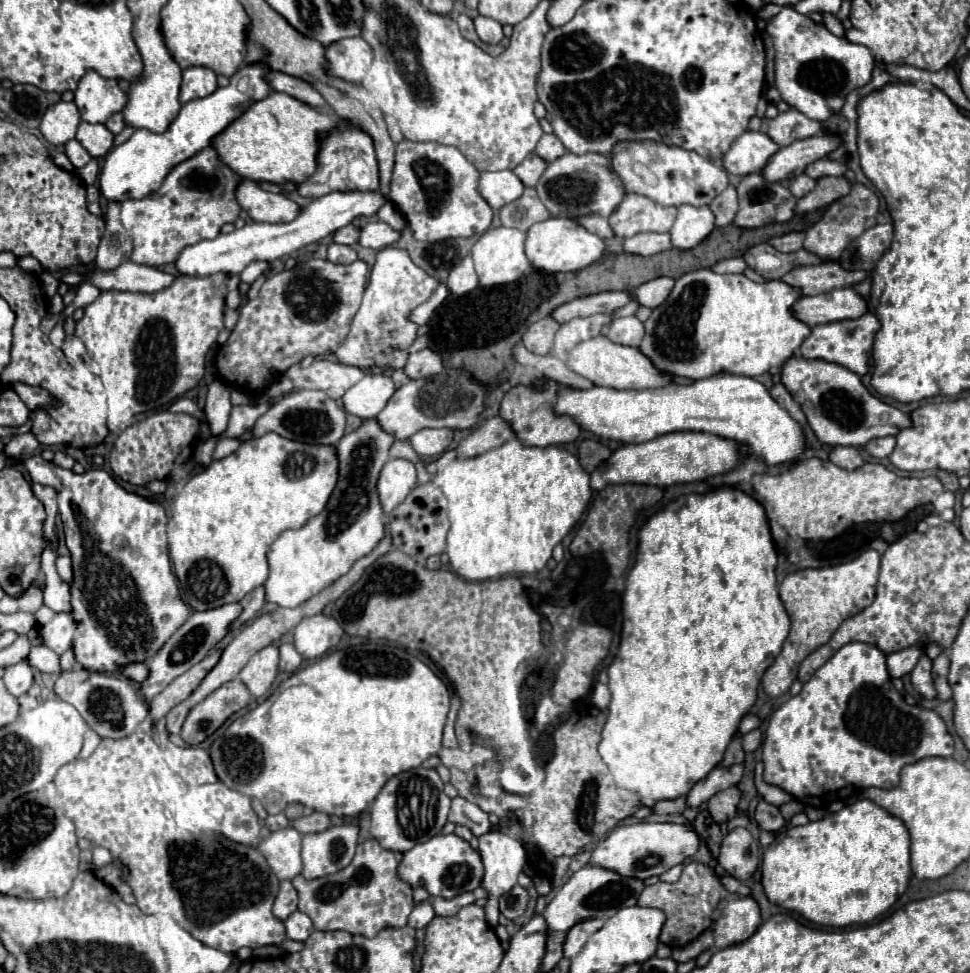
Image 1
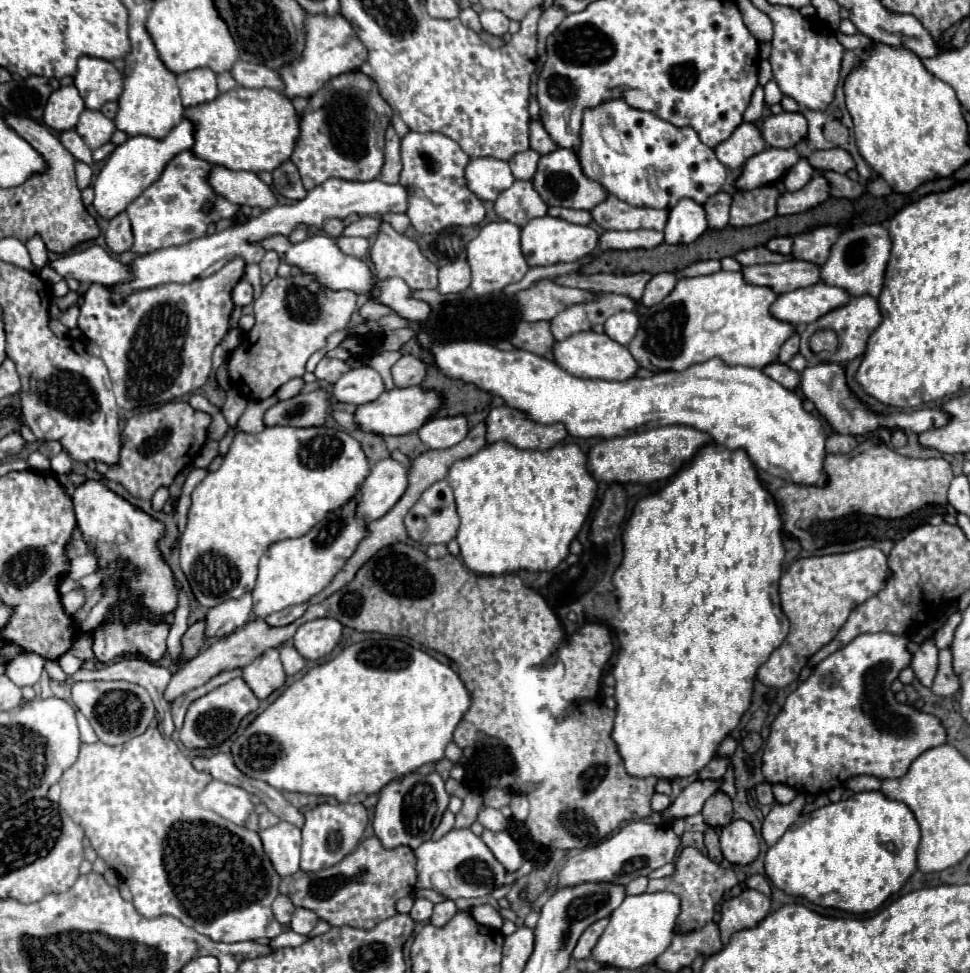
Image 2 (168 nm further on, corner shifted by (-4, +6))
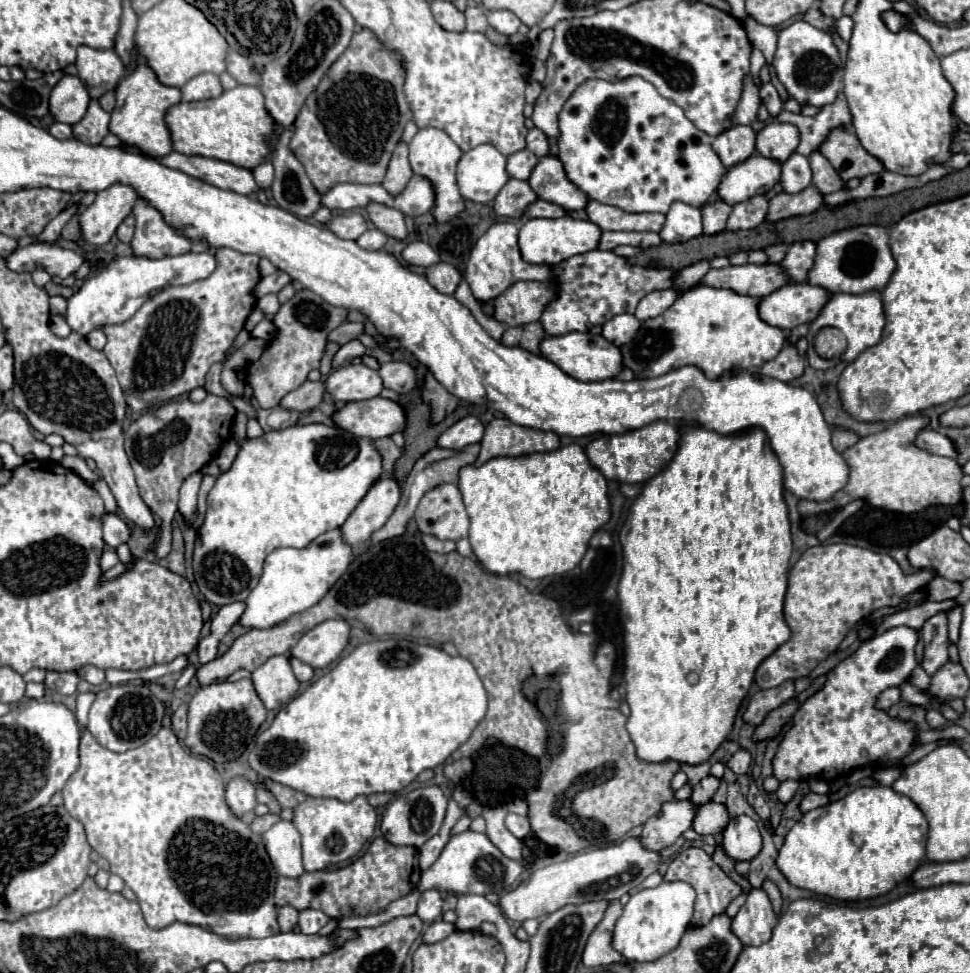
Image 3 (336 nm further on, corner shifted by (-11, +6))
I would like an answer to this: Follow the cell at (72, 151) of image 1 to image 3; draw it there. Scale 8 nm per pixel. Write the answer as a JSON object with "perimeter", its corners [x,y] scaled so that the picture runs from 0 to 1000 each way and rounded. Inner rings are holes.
{"perimeter":[[[55,126],[55,128],[51,131],[51,137],[53,137],[55,141],[59,141],[59,143],[71,143],[71,141],[75,141],[73,131],[71,131],[69,126]]]}

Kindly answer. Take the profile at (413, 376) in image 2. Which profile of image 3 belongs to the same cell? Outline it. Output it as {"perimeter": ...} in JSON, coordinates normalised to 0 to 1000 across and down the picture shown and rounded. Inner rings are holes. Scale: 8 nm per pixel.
{"perimeter":[[[395,373],[391,377],[391,387],[395,390],[397,400],[405,400],[411,406],[422,404],[428,398],[428,381],[420,373]]]}

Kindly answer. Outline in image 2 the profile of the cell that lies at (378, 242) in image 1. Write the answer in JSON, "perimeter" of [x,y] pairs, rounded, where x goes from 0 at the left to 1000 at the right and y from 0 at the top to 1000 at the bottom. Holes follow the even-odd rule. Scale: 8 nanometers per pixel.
{"perimeter":[[[373,223],[373,225],[369,225],[367,229],[361,229],[361,231],[355,235],[353,242],[367,242],[367,244],[377,244],[377,246],[381,246],[381,244],[388,242],[390,235],[392,235],[392,225],[388,225],[388,223]]]}

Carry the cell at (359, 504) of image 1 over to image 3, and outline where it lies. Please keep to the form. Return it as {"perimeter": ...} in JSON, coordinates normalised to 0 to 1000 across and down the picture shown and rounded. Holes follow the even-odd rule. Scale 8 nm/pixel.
{"perimeter":[[[337,546],[327,552],[314,564],[290,562],[277,568],[271,581],[271,591],[265,603],[253,616],[253,628],[246,634],[246,642],[257,646],[277,646],[300,632],[312,630],[333,616],[333,612],[343,603],[343,599],[356,589],[364,575],[364,564],[352,554],[352,546]]]}

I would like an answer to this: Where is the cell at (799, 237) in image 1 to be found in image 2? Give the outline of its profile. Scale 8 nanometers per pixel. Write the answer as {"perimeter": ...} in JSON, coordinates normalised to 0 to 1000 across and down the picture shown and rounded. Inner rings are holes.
{"perimeter":[[[796,244],[792,250],[790,250],[790,254],[794,256],[794,258],[800,258],[800,260],[814,260],[816,258],[816,244]]]}

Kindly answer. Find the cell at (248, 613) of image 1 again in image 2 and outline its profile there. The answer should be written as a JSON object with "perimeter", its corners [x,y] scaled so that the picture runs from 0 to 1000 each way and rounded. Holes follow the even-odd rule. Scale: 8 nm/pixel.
{"perimeter":[[[260,609],[249,612],[247,616],[235,616],[219,624],[212,632],[212,653],[214,655],[233,655],[239,649],[252,644],[260,630]]]}

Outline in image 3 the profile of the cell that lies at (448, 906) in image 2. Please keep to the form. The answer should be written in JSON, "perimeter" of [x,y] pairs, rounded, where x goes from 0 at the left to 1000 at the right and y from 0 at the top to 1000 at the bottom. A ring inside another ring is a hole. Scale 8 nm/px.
{"perimeter":[[[448,947],[436,961],[436,969],[451,969],[457,967],[461,961],[465,961],[469,957],[469,951],[459,949],[459,947]]]}

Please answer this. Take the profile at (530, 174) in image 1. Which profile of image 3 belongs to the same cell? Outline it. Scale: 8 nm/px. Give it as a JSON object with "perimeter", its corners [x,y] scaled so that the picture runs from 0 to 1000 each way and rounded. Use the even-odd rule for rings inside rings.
{"perimeter":[[[537,153],[523,161],[523,178],[525,178],[525,182],[531,182],[531,184],[545,184],[554,165],[556,163],[552,159],[547,159],[547,155]]]}

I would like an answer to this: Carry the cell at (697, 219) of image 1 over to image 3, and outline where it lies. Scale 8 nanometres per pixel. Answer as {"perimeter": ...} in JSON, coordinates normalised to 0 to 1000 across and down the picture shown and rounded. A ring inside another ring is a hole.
{"perimeter":[[[694,209],[692,217],[686,221],[679,244],[688,250],[698,250],[721,244],[723,239],[723,217],[708,209]]]}

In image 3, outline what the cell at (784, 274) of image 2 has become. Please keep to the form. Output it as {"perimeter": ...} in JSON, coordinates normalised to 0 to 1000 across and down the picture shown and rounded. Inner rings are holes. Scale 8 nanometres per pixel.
{"perimeter":[[[799,270],[789,272],[752,272],[747,276],[731,276],[723,287],[723,293],[737,297],[754,297],[762,303],[789,305],[803,295],[815,291],[815,287]]]}

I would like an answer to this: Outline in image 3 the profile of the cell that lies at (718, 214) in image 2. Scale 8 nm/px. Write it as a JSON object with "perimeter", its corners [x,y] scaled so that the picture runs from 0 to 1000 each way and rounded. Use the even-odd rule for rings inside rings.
{"perimeter":[[[739,205],[735,209],[729,209],[723,213],[723,221],[725,221],[725,242],[737,242],[741,237],[747,237],[749,225],[754,221],[754,211],[749,211],[747,207]]]}

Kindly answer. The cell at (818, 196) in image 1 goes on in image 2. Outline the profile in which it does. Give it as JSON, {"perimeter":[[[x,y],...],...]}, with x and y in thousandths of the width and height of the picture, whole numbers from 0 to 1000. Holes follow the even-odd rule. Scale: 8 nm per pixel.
{"perimeter":[[[849,180],[837,182],[837,186],[819,198],[808,198],[802,207],[802,221],[819,221],[833,217],[856,202],[856,192]]]}

